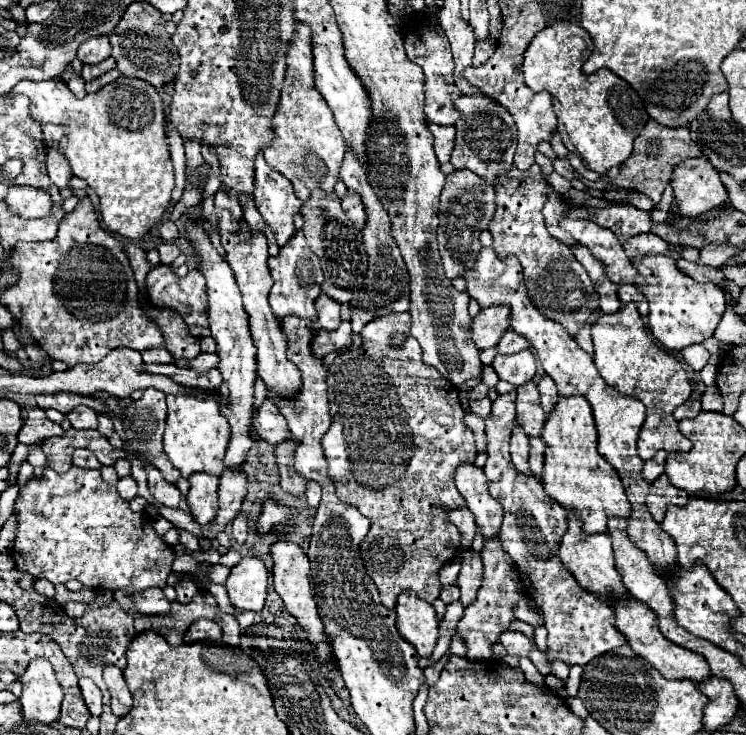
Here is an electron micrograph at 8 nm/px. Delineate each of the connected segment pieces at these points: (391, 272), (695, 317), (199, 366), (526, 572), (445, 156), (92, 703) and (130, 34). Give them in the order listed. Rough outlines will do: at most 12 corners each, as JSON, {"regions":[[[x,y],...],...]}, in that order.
{"regions":[[[346,145],[340,179],[366,205],[368,273],[352,329],[408,311],[408,271],[390,217]],[[666,255],[634,257],[648,327],[682,351],[714,335],[726,299]],[[202,353],[188,367],[204,373],[218,365],[216,353]],[[516,391],[485,418],[498,537],[550,627],[548,663],[624,645],[612,607],[558,559],[566,509],[509,447]],[[428,121],[434,151],[440,163],[450,161],[454,127],[438,127]],[[88,677],[80,679],[84,701],[94,717],[102,715],[102,693]],[[132,3],[108,35],[122,75],[156,89],[178,53],[162,13]]]}

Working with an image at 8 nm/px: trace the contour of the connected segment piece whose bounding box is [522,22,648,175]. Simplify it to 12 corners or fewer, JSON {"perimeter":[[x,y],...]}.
{"perimeter":[[556,22],[522,71],[548,89],[566,149],[604,175],[648,113],[612,71],[584,75],[588,31]]}

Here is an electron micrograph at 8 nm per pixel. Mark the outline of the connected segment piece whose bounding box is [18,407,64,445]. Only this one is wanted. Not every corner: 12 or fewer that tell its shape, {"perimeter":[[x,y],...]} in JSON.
{"perimeter":[[44,409],[28,411],[18,441],[24,445],[60,437],[64,429]]}

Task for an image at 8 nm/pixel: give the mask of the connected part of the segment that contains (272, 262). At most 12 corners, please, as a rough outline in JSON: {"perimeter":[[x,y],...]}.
{"perimeter":[[302,231],[268,259],[274,315],[316,321],[322,271]]}

